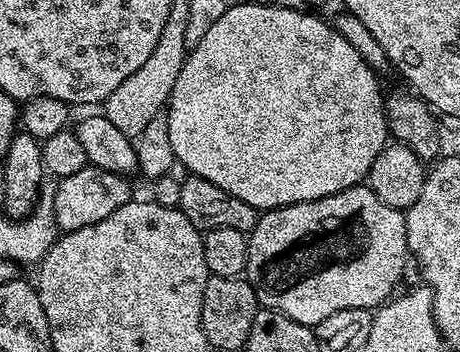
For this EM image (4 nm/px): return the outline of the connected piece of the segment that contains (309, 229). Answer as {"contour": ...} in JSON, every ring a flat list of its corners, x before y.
{"contour":[[367,184,334,192,334,196,263,211,248,235,246,280,254,288,257,303,313,328,322,324,326,316,345,308,375,311,393,297,408,262,410,266,404,215,405,211,378,200]]}

